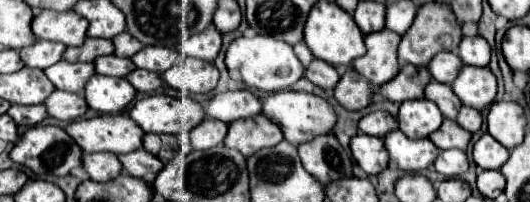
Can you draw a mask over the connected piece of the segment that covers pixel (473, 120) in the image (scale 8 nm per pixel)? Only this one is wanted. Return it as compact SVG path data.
M461 107L461 111L459 111L459 115L457 115L457 119L455 119L463 129L467 129L467 131L471 131L471 133L475 133L475 131L479 131L481 129L481 113L477 111L477 109L471 109L471 107Z

